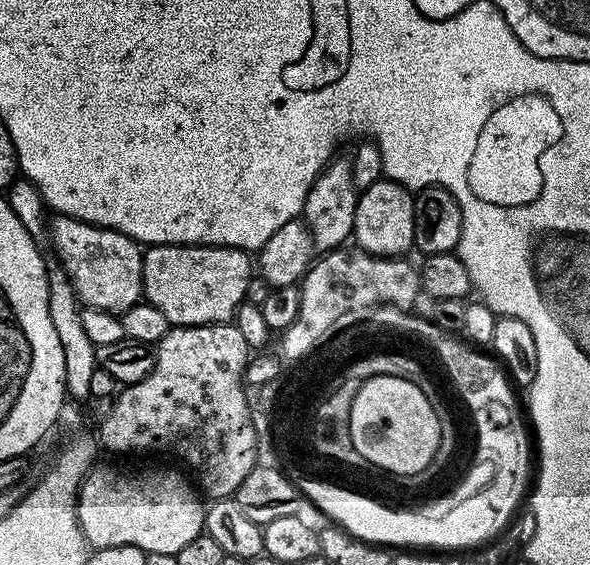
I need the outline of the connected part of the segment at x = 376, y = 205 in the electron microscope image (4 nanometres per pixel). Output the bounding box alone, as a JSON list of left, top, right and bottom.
[354,178,415,257]

